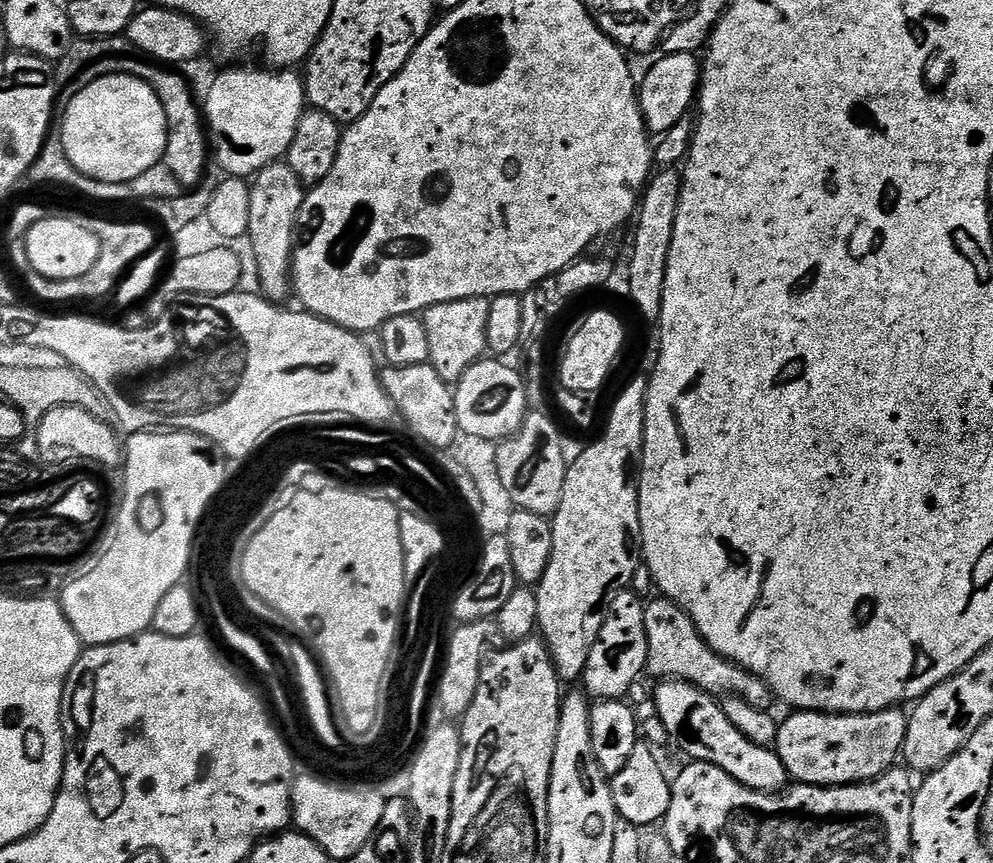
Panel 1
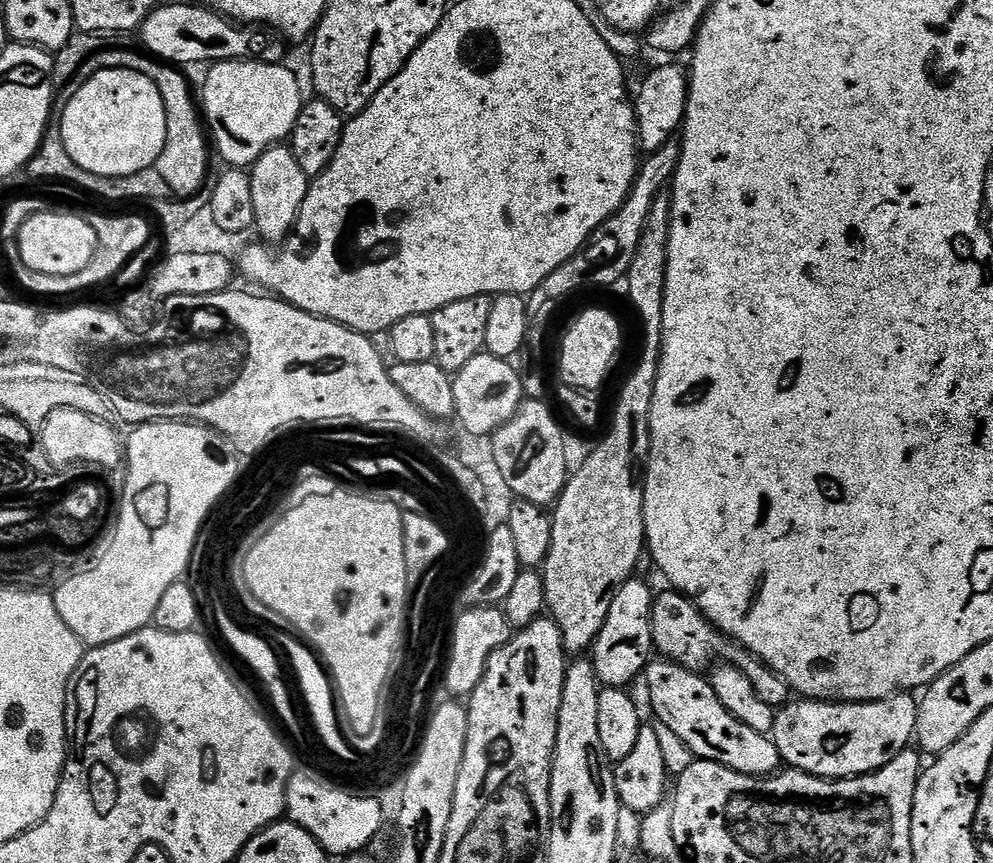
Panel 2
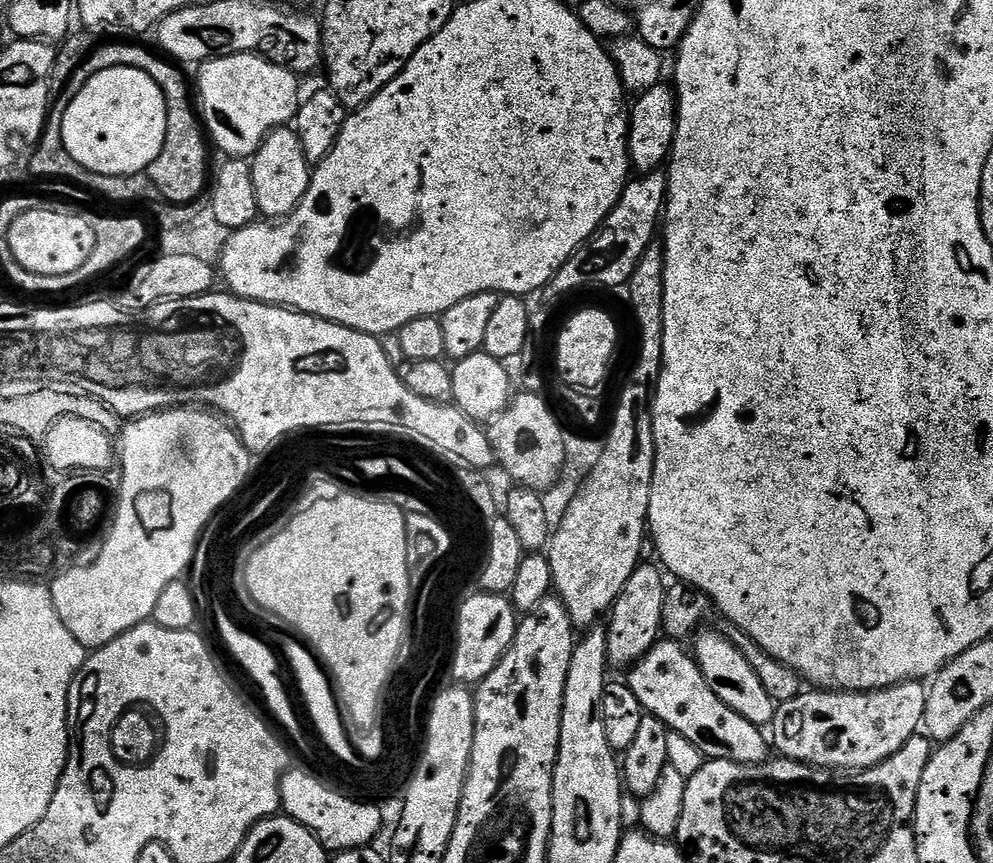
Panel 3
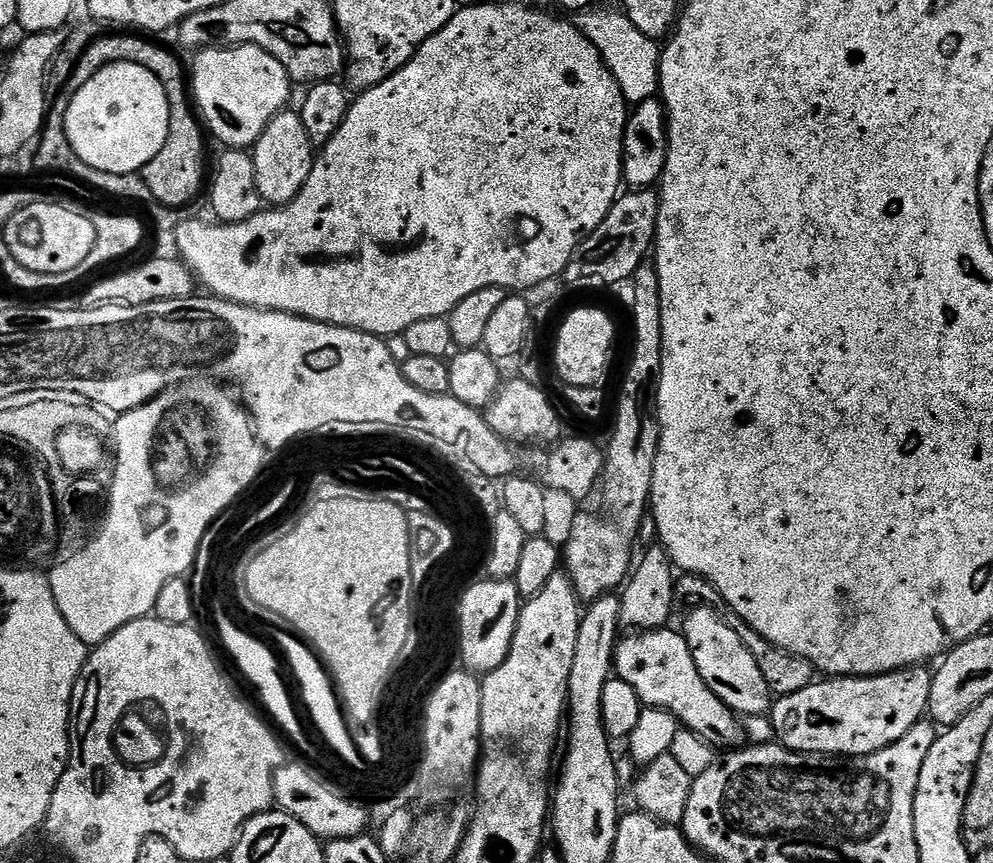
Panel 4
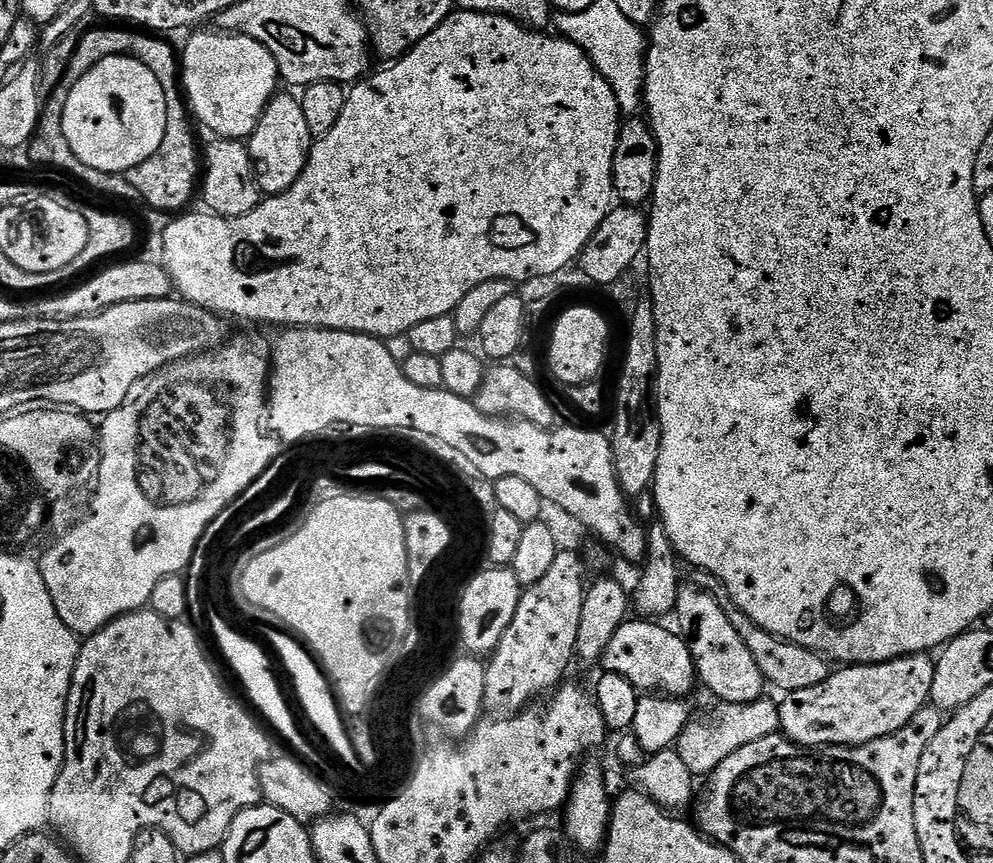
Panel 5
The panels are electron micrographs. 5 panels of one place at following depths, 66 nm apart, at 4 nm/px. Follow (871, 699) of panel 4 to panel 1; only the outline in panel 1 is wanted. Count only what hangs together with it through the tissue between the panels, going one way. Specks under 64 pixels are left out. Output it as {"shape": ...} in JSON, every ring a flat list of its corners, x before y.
{"shape":[[899,707,881,712,837,714,835,712,793,711,792,716,779,721,776,729,776,752,782,758,789,777,798,784,813,784,819,788,840,788,843,784,866,784,883,776,901,759,908,729,908,716]]}

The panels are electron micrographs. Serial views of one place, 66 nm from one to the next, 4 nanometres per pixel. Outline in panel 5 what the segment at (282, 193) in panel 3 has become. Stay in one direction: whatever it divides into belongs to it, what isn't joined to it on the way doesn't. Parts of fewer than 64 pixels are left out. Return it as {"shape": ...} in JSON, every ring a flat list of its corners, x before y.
{"shape":[[295,95,273,96,246,143,252,159,252,169,256,172,256,185,260,187,261,193,277,196,279,192,290,190,290,186,298,182,302,170,308,165,308,155,314,143,299,99]]}

